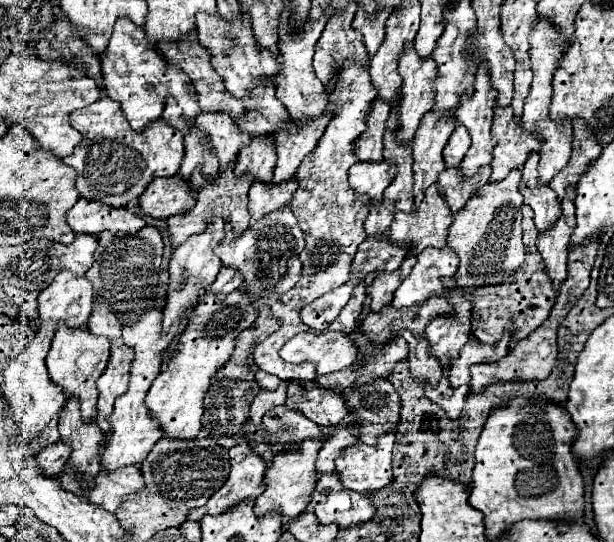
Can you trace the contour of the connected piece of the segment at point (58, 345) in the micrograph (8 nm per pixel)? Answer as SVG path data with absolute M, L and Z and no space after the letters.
M61 325L51 341L51 351L47 355L47 369L51 381L61 387L67 397L77 397L81 401L83 423L91 423L97 413L97 387L95 381L103 373L109 359L109 341L105 337L95 337L87 329L67 329Z

